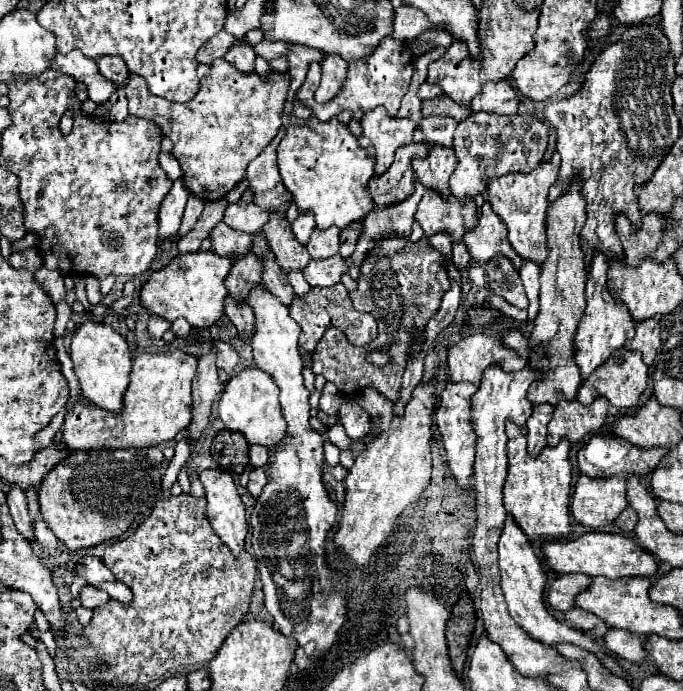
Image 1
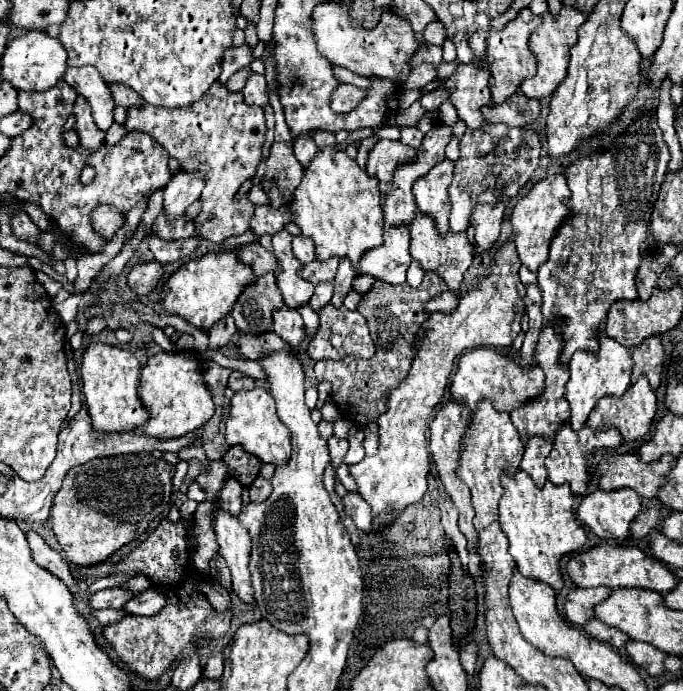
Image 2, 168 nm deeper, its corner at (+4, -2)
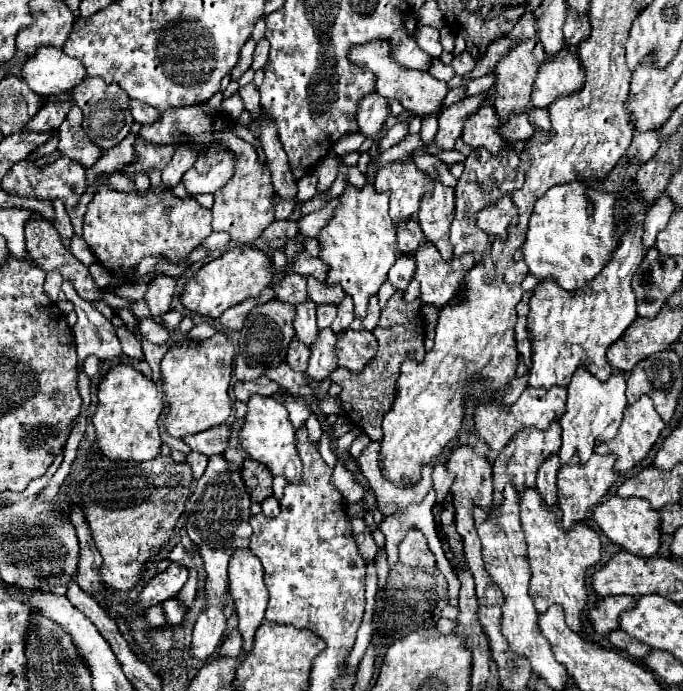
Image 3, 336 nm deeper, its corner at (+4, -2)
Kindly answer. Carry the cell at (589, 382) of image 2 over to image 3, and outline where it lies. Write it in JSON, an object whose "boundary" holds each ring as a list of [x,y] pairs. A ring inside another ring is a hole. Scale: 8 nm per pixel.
{"boundary":[[[580,367],[570,385],[568,385],[568,401],[566,401],[566,411],[560,419],[562,425],[562,447],[558,451],[560,461],[566,463],[574,451],[578,451],[580,461],[590,459],[590,455],[594,453],[594,443],[600,441],[608,441],[612,439],[612,435],[616,435],[620,421],[624,417],[624,411],[628,407],[626,401],[626,379],[628,373],[624,375],[624,371],[614,369],[608,381],[600,381],[596,379],[586,367]]]}

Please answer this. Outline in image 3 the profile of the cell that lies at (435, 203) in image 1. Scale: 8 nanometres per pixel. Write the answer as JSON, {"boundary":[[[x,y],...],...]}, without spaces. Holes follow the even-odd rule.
{"boundary":[[[422,243],[414,253],[416,259],[416,279],[420,281],[422,305],[444,307],[452,303],[462,287],[466,273],[474,267],[474,257],[464,253],[444,261],[432,243]]]}

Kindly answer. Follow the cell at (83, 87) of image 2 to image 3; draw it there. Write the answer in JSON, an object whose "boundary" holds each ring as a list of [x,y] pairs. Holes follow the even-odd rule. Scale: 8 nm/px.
{"boundary":[[[86,77],[74,91],[72,91],[72,101],[80,105],[84,113],[84,131],[86,135],[102,149],[110,149],[118,145],[130,131],[132,125],[132,115],[128,107],[128,95],[124,95],[122,87],[116,87],[116,83],[106,83],[100,77]]]}

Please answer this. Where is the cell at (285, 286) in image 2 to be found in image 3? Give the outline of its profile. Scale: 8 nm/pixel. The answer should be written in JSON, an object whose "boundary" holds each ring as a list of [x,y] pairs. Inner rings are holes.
{"boundary":[[[308,297],[306,301],[296,305],[296,315],[294,315],[294,331],[296,337],[306,343],[308,347],[312,345],[312,339],[316,339],[316,303]]]}

